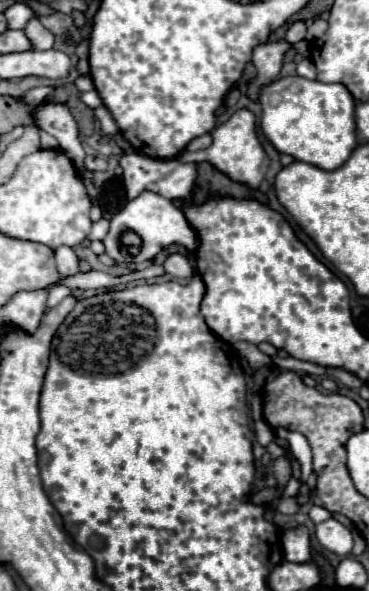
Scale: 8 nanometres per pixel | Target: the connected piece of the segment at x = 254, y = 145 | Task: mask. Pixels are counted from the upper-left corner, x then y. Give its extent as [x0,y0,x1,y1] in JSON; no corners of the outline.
[176,110,268,190]

